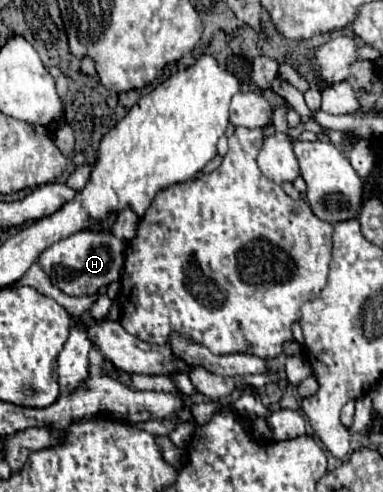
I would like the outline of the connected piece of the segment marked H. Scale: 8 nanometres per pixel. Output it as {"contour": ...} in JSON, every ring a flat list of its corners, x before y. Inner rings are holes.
{"contour":[[91,229,91,231,79,231,51,245,39,255,37,263,49,275,51,283,57,285,63,293,73,297,83,297,83,295,97,293,101,287,113,281,119,281,121,269,125,263,123,253,125,253,125,243,119,241,113,233]]}

